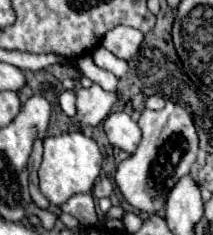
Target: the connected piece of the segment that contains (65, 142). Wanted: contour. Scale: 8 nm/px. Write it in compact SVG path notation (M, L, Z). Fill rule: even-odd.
M64 132L60 136L44 138L44 156L38 170L40 192L48 198L52 206L62 206L74 194L90 192L94 180L102 170L102 154L96 142L82 132Z

